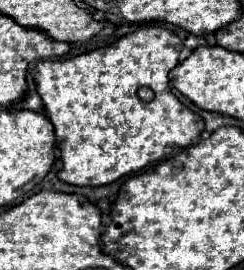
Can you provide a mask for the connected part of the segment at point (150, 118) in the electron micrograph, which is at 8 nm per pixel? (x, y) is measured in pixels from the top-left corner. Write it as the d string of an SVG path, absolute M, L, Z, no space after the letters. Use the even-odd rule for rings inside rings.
M161 26L141 28L119 38L115 44L69 58L69 60L41 60L33 68L37 92L45 104L47 118L55 126L57 144L61 150L63 170L59 178L73 186L105 186L121 176L137 172L151 162L175 152L177 148L191 146L203 132L205 122L199 114L189 110L169 86L169 72L177 66L175 38ZM149 86L155 92L155 100L141 102L137 90Z

